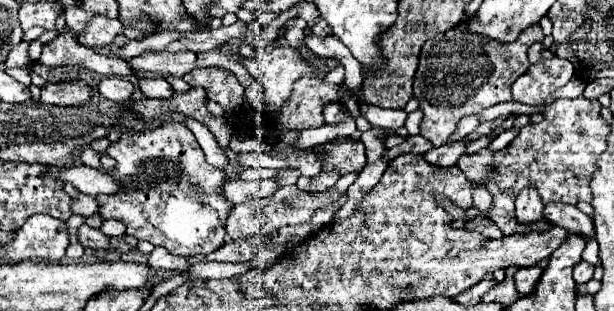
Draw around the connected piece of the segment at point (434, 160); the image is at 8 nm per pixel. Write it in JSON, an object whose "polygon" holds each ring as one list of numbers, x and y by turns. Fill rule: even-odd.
{"polygon":[[464,140,448,142,444,146,438,146,438,148,432,148,430,152,426,152,424,160,428,160,428,164,436,164,438,168,448,168,448,166,456,164,458,156,464,154,464,148,466,148]]}

